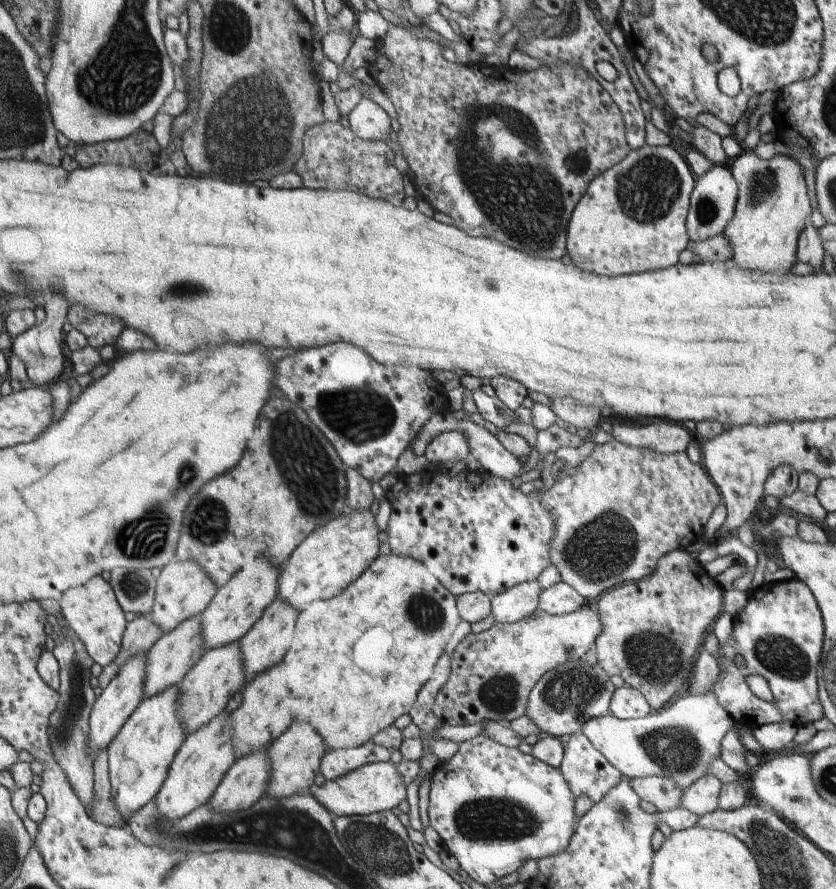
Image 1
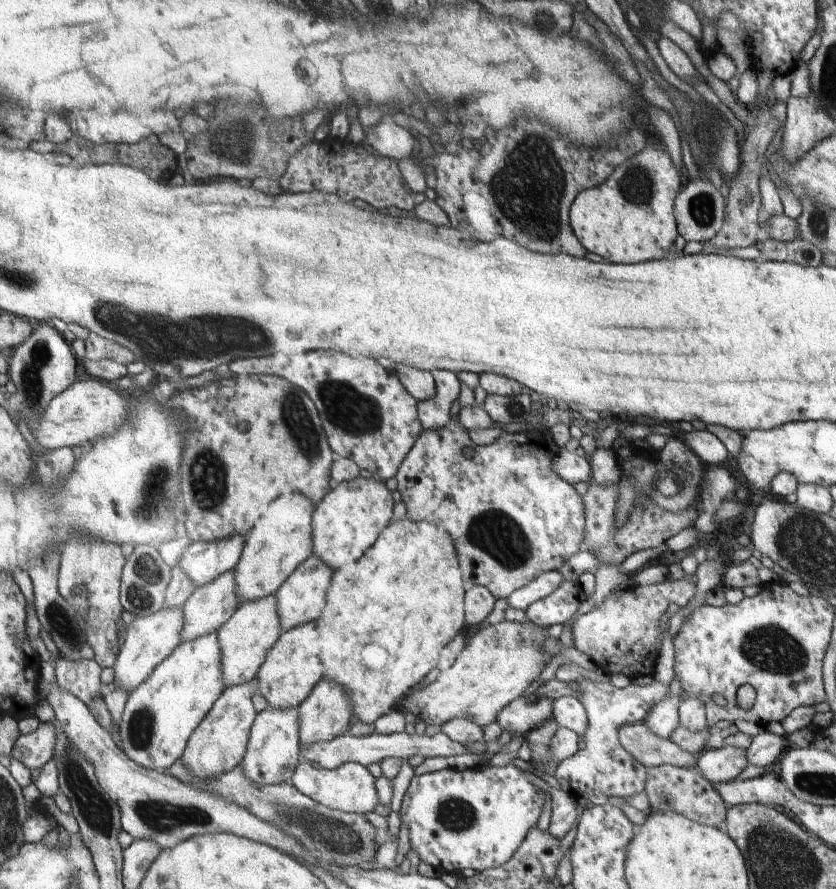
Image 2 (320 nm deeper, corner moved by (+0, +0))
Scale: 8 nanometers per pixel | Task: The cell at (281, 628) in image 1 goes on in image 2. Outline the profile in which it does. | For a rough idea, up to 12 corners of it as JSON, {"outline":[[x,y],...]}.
{"outline":[[310,555],[275,592],[282,632],[320,618],[332,567]]}

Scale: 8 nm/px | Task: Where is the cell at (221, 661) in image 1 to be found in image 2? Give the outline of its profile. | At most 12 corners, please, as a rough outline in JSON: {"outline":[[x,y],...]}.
{"outline":[[277,596],[220,627],[225,686],[254,679],[282,634]]}

